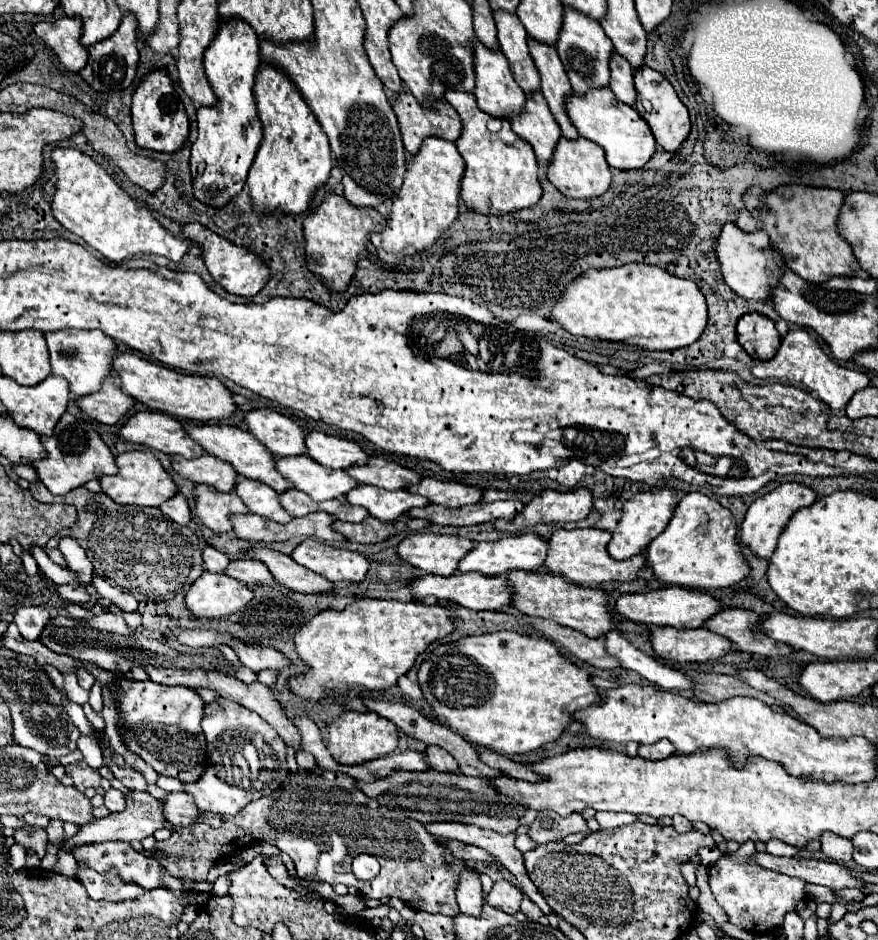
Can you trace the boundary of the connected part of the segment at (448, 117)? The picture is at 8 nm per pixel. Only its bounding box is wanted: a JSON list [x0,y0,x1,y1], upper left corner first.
[393,92,461,156]

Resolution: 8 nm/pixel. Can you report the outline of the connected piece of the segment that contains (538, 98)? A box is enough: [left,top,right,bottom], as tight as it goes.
[511,92,561,170]

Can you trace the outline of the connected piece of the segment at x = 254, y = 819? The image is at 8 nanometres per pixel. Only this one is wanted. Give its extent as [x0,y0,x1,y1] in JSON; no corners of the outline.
[155,768,467,916]

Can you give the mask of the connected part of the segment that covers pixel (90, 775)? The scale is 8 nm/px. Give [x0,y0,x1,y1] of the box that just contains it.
[67,762,101,792]

